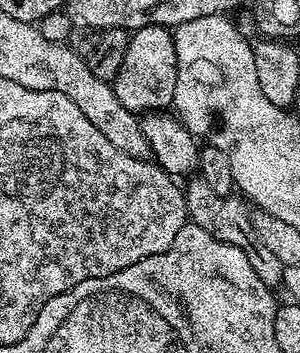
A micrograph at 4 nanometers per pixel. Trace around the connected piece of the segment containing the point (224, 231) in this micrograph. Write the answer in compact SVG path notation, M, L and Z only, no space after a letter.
M194 175L185 182L184 192L186 195L186 216L196 227L204 227L208 235L228 243L232 247L240 247L244 255L248 255L248 263L252 263L252 271L264 279L264 283L271 291L277 290L277 285L282 281L284 267L264 243L260 243L256 231L252 227L251 206L237 192L231 191L227 197L221 197L204 178Z

